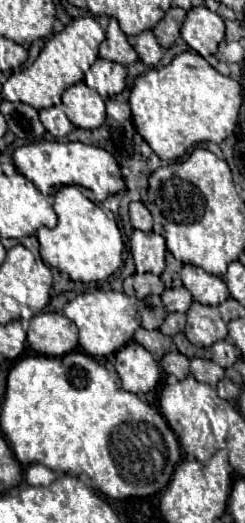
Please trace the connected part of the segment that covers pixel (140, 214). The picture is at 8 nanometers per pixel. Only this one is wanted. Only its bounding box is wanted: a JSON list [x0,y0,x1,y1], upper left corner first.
[129,202,153,232]

